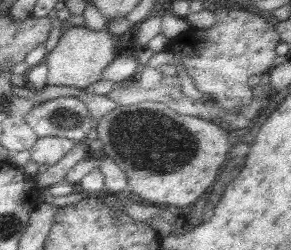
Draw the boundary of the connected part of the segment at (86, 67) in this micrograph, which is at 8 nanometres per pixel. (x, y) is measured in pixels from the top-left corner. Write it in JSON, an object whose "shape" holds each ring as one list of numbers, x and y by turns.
{"shape":[[84,25,62,27,56,46,44,57,47,67,46,85,67,85,84,89,99,80,101,71,120,52,118,38,105,30,90,30]]}

